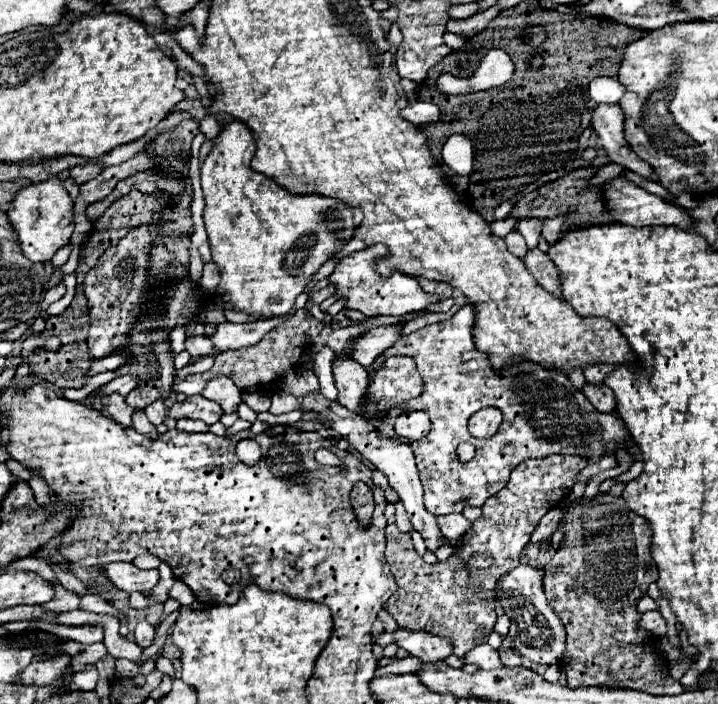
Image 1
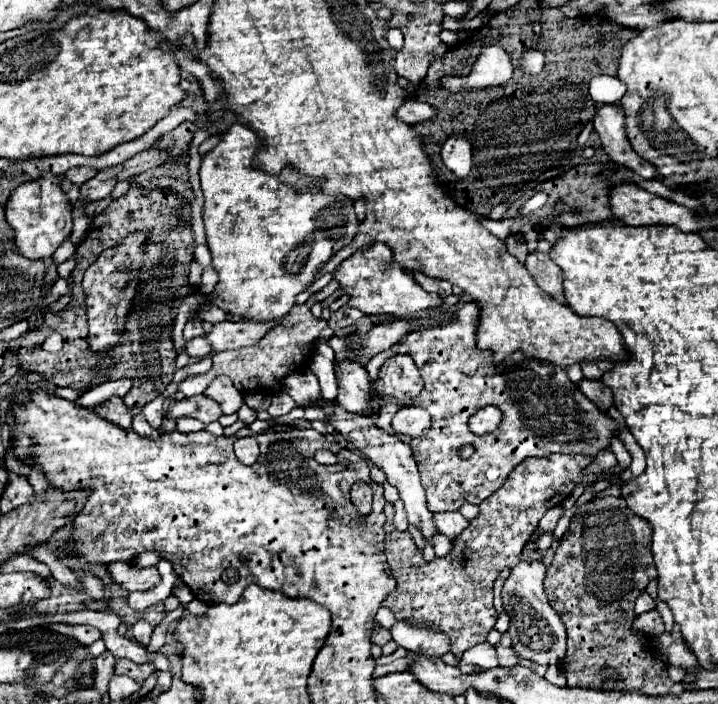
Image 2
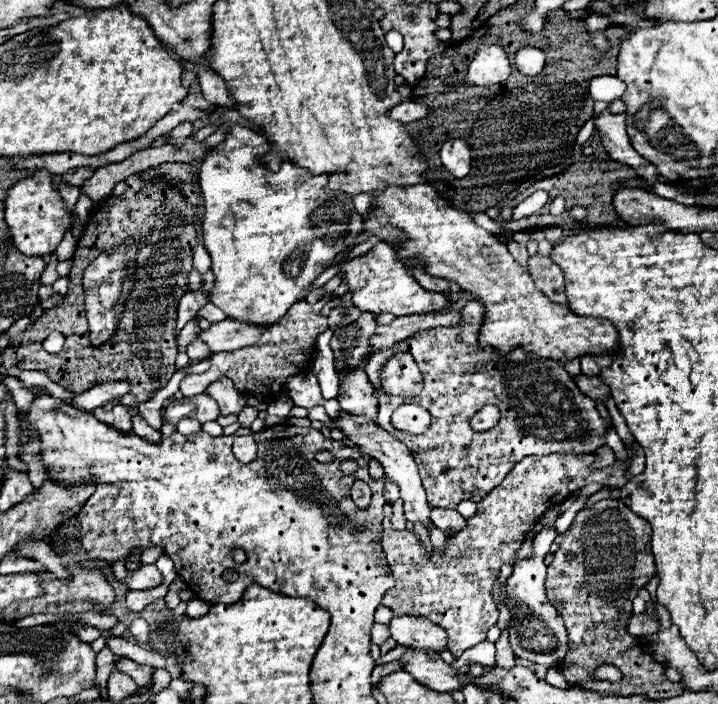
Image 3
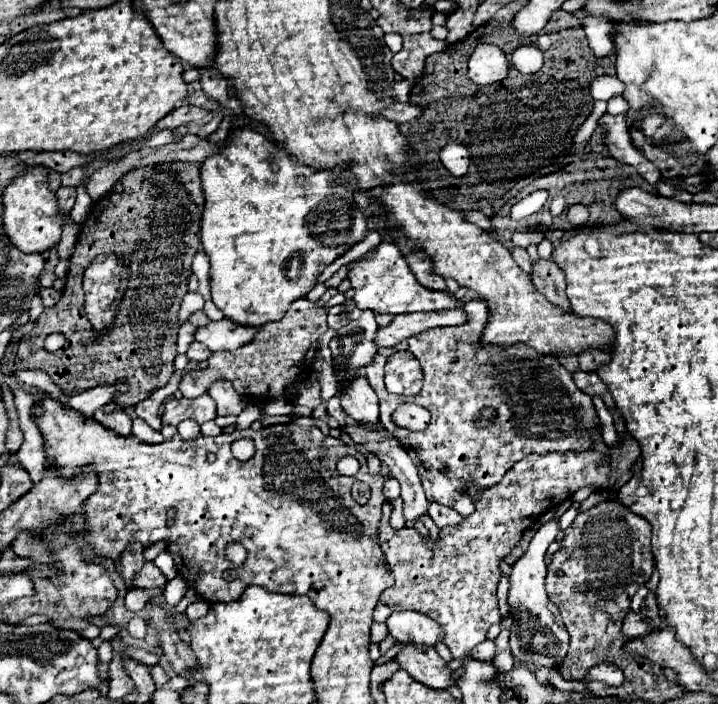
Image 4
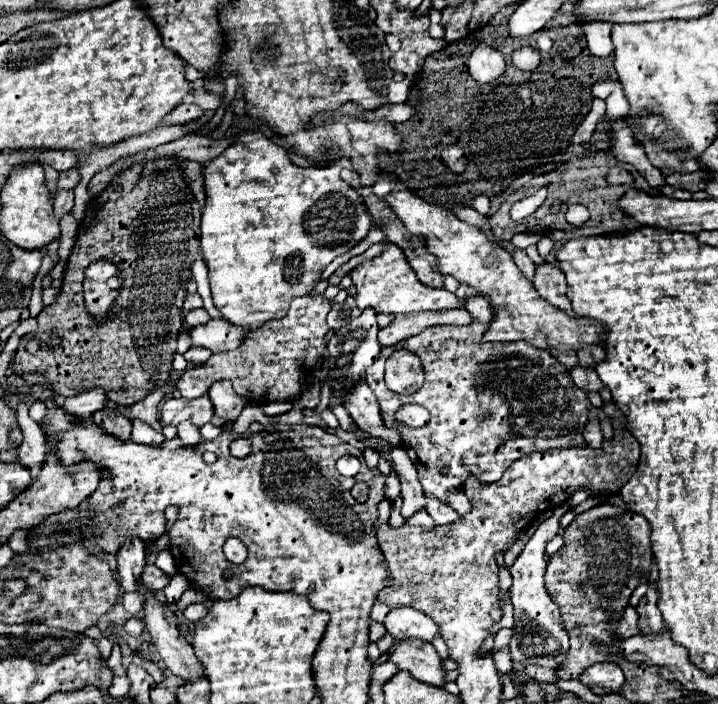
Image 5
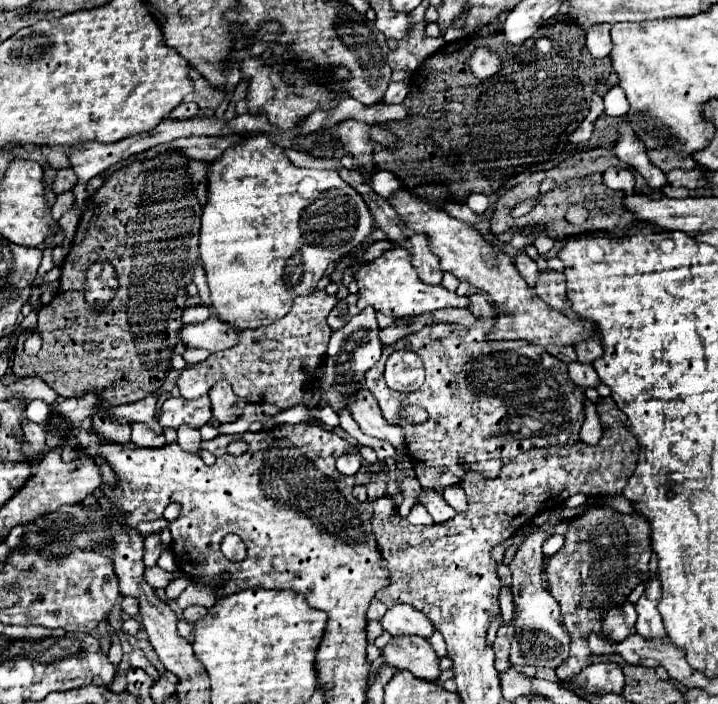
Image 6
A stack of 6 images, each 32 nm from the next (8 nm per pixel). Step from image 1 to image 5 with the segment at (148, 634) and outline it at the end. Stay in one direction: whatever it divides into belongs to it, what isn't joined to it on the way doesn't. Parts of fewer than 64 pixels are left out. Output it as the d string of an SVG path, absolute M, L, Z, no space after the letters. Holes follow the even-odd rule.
M130 618L128 622L126 622L126 632L130 634L130 636L134 636L134 638L138 638L138 636L142 636L144 634L144 630L146 630L146 626L144 626L144 622L142 620L138 620L138 618Z

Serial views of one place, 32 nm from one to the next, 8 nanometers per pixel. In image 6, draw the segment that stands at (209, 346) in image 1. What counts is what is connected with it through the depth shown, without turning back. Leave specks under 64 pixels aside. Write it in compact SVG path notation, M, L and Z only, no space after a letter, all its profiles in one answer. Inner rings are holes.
M188 348L182 356L188 365L194 365L204 361L204 358L208 358L210 352L208 350L200 350L200 348Z

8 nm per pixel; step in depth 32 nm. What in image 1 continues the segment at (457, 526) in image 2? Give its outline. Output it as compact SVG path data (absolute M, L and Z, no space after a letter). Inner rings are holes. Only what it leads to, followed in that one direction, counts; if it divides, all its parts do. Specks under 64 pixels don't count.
M462 514L438 516L438 524L440 524L442 534L450 540L450 544L452 544L452 546L458 546L460 536L464 536L464 534L472 528L472 522L470 522L470 520L466 520Z

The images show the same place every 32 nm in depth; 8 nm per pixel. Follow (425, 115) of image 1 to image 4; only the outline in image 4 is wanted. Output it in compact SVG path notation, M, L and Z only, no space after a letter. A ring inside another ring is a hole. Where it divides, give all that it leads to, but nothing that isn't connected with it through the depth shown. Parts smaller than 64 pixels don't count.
M406 102L406 104L392 104L386 112L384 112L384 116L388 118L388 120L394 120L394 122L410 122L410 120L414 120L414 118L418 118L418 116L422 116L422 108L420 106L416 106L416 104L410 104L410 102Z

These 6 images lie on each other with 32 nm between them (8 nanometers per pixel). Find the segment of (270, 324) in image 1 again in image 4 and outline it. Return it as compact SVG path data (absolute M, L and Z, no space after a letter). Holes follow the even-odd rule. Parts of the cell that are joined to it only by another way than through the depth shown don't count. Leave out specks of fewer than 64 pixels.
M218 320L210 322L206 328L198 328L196 332L196 342L206 344L212 352L220 350L236 350L244 344L250 344L256 336L256 328L236 324L232 320Z

